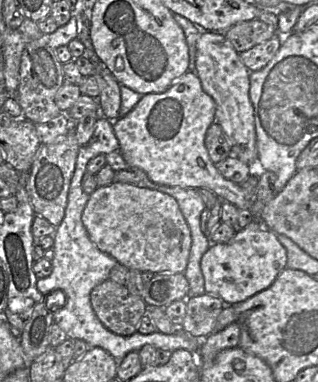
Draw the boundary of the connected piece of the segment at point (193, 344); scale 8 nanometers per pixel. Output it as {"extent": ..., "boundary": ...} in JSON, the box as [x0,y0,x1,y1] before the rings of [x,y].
{"extent":[37,118,203,363],"boundary":[[[99,118],[90,141],[81,146],[78,152],[76,168],[72,177],[68,193],[68,201],[64,218],[54,232],[54,257],[51,261],[52,272],[48,277],[37,280],[38,291],[47,297],[54,290],[63,291],[66,295],[66,303],[62,308],[53,310],[54,323],[65,332],[68,339],[80,339],[91,348],[100,347],[107,351],[119,363],[132,351],[137,351],[144,345],[152,345],[157,349],[174,352],[178,349],[188,350],[198,356],[198,351],[203,339],[196,339],[182,329],[175,334],[166,335],[155,332],[144,335],[135,332],[130,336],[121,336],[109,331],[96,316],[90,301],[90,293],[94,287],[109,279],[110,271],[118,262],[111,256],[101,252],[90,240],[82,222],[82,213],[88,202],[89,196],[83,191],[82,179],[87,171],[89,161],[99,154],[108,154],[119,151],[119,141],[113,130],[113,122],[107,118]]]}

